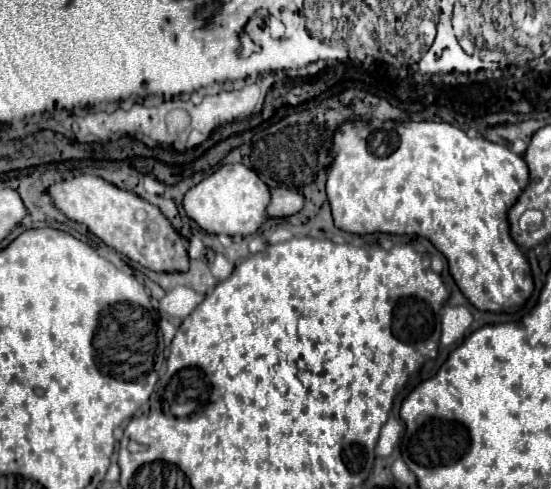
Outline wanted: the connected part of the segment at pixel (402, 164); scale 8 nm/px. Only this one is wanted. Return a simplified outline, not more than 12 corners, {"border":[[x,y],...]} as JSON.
{"border":[[446,122],[342,124],[352,234],[416,234],[484,312],[532,296],[528,166]]}

